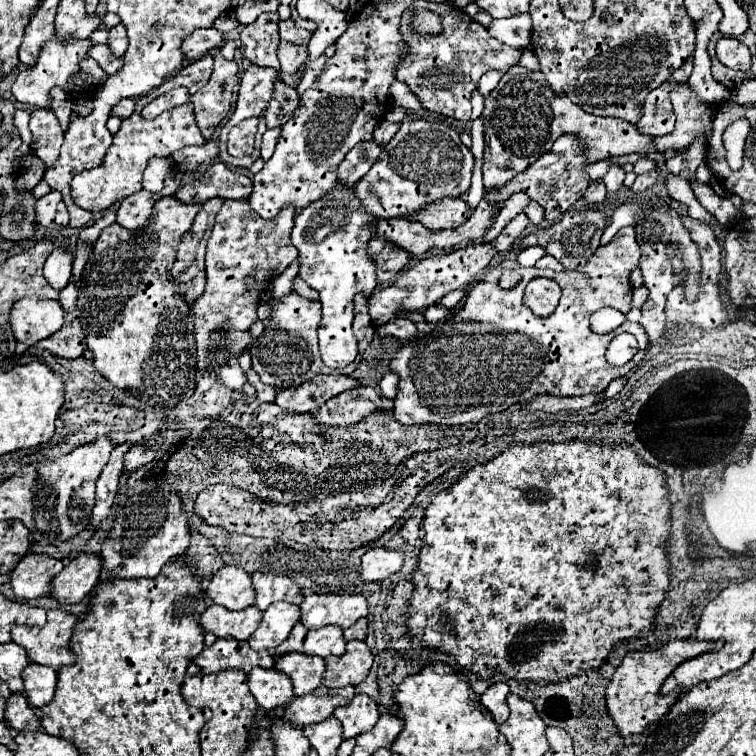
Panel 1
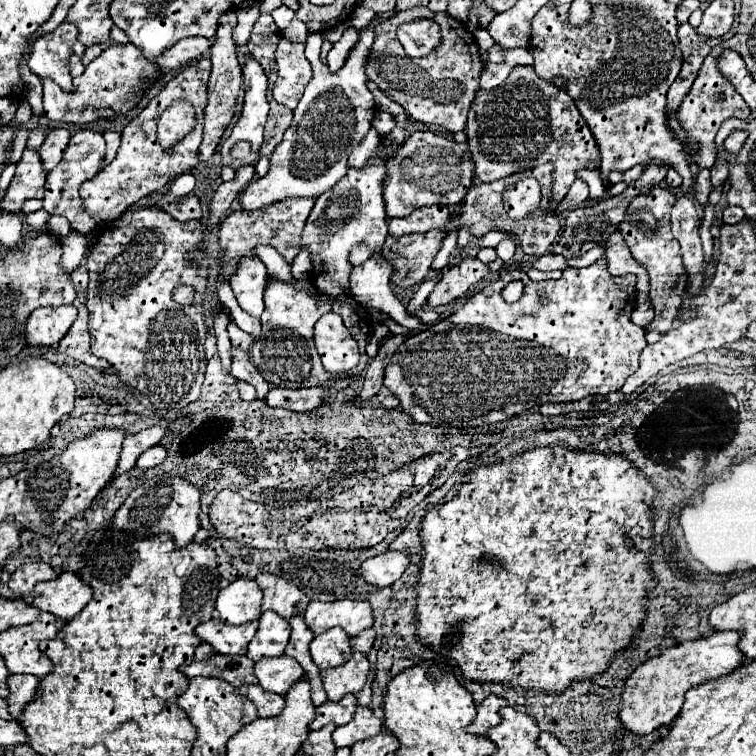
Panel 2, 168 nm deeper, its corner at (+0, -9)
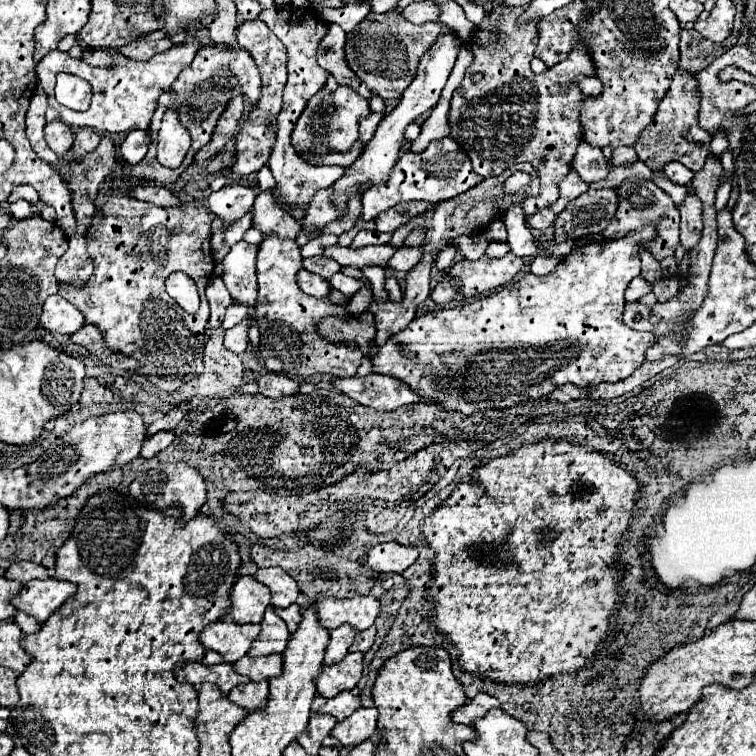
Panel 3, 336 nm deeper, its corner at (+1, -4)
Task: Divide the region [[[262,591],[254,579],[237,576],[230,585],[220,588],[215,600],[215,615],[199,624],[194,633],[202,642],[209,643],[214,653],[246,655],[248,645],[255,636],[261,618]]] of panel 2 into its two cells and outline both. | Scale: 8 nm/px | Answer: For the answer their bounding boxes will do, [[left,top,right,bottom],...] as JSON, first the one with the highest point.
[[215,576,262,625],[194,616,259,655]]

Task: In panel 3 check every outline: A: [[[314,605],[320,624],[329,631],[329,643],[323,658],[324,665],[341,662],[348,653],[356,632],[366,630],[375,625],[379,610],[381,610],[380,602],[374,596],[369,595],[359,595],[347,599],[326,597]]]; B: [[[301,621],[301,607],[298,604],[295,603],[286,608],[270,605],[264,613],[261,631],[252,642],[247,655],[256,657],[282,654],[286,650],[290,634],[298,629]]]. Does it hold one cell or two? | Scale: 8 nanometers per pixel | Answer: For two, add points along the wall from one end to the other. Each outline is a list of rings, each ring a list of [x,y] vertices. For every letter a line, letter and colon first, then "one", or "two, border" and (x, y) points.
A: two, border (329, 631), (343, 623), (351, 625), (356, 631)
B: two, border (273, 607), (273, 611), (282, 620), (290, 633)

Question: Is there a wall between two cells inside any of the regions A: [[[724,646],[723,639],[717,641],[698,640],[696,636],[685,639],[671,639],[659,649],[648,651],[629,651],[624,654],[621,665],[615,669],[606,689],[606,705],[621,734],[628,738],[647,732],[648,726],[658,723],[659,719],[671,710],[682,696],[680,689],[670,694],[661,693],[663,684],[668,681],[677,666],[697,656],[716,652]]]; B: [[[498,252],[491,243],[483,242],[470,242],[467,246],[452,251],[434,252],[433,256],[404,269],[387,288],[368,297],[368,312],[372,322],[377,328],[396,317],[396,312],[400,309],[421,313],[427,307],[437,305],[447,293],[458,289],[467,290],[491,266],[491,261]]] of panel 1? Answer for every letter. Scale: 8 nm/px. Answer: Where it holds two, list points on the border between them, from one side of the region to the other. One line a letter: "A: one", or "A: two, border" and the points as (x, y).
A: one
B: one

